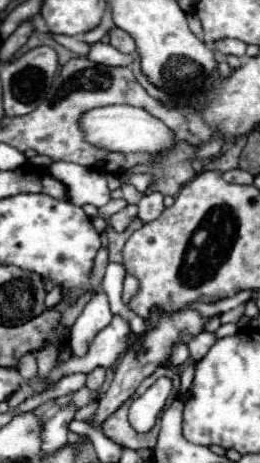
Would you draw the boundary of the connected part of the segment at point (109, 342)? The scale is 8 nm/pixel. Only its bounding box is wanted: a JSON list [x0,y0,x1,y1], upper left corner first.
[50,315,130,385]

